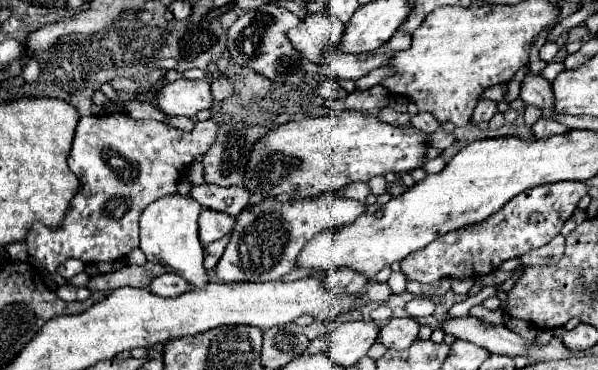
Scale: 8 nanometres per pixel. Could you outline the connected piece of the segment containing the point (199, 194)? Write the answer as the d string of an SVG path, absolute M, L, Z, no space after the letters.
M192 185L190 197L198 201L204 209L222 211L228 215L238 215L250 201L250 193L244 187L220 187L220 185Z

